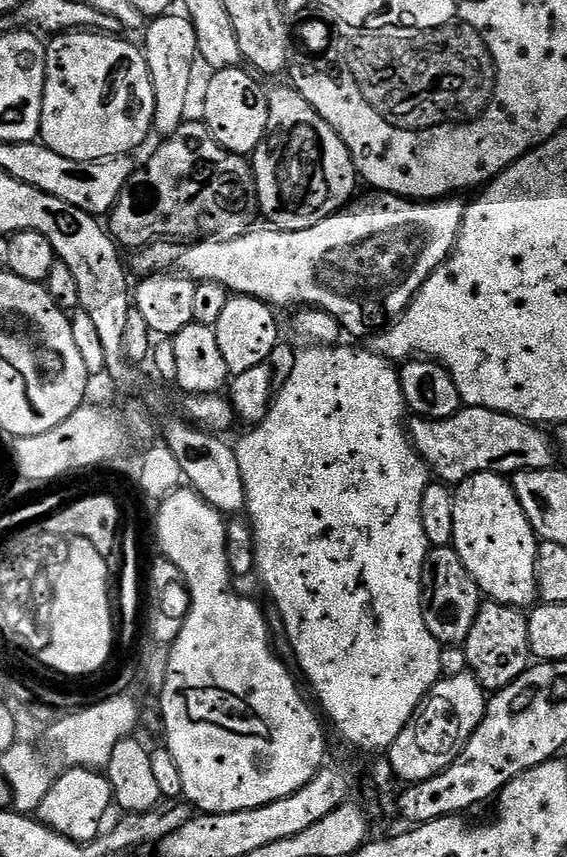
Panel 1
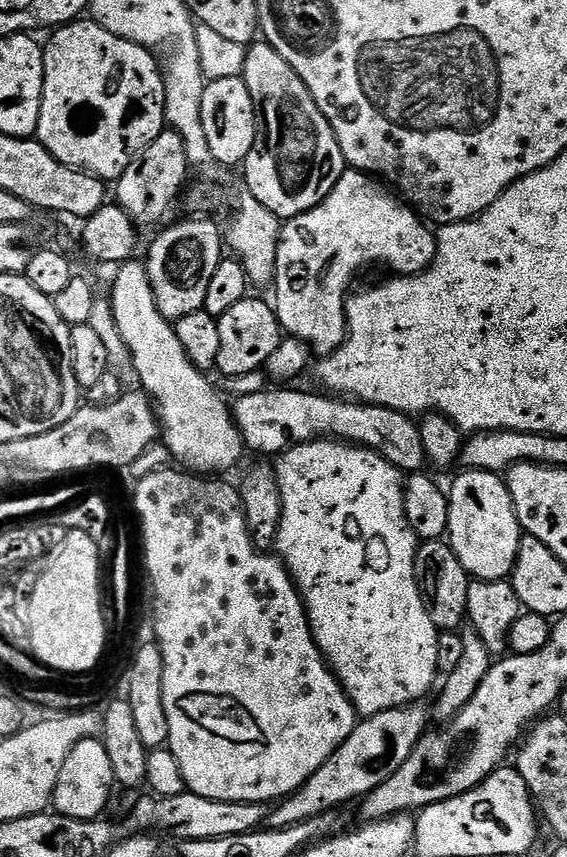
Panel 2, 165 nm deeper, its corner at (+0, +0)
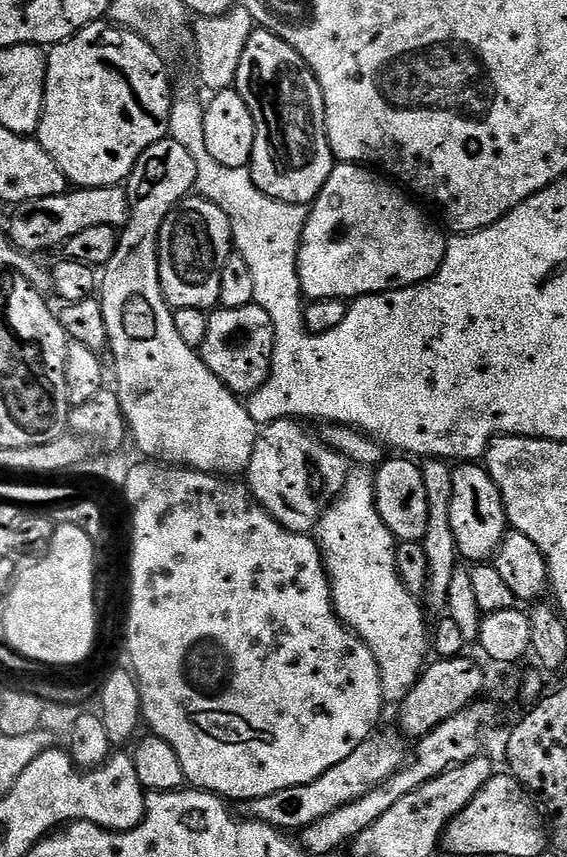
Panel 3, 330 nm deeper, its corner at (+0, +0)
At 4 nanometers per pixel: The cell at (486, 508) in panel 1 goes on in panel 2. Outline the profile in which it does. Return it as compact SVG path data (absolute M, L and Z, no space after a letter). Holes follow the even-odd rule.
M464 470L461 473L461 476L452 484L452 492L450 488L447 493L448 531L446 539L451 544L454 554L458 554L458 562L462 562L469 577L477 580L508 580L518 558L522 529L505 477L494 472Z

